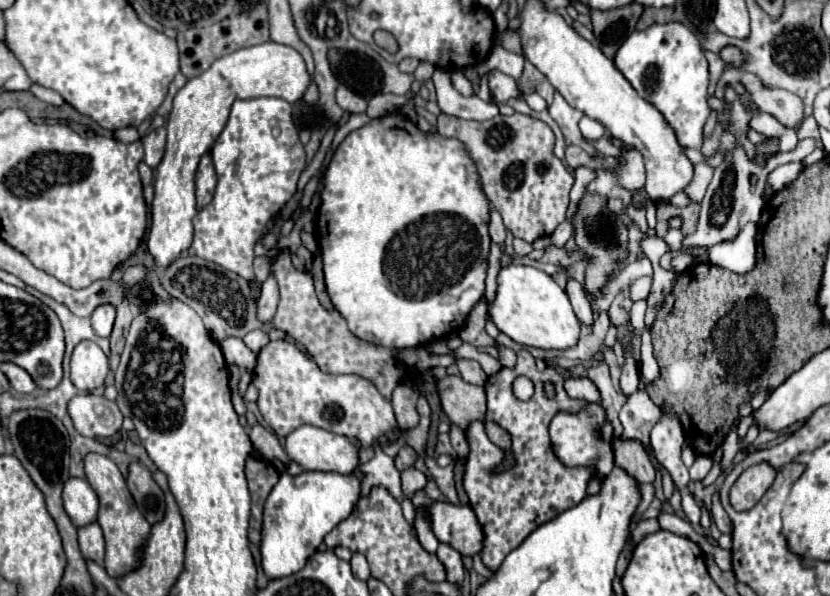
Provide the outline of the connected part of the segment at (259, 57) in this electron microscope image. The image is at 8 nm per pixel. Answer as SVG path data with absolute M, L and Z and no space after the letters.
M264 42L258 46L242 48L230 56L214 60L214 64L202 74L190 78L186 86L176 94L174 108L166 122L168 144L166 154L158 168L154 170L154 202L152 202L152 226L148 234L148 252L152 254L158 268L168 268L178 254L192 246L192 218L196 214L194 200L194 174L198 160L204 152L212 148L216 136L224 130L228 122L230 106L236 98L262 98L274 96L290 104L304 96L310 82L306 64L302 56L284 44Z

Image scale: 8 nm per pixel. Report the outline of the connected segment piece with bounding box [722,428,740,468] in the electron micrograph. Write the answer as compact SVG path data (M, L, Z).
M732 428L732 432L724 438L724 444L722 444L722 450L724 450L722 468L726 468L732 462L732 458L734 458L734 454L736 454L738 448L740 448L740 444L738 444L738 436L736 436L736 428Z

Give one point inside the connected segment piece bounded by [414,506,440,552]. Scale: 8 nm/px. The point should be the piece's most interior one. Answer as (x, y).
(423, 526)

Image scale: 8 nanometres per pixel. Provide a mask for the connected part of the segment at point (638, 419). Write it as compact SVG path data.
M636 390L628 396L628 402L620 410L620 422L624 426L624 438L638 438L648 444L650 430L662 418L660 406L656 406L646 390Z

